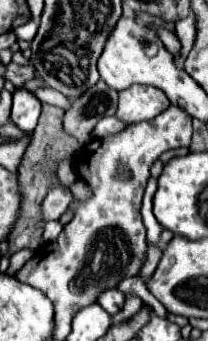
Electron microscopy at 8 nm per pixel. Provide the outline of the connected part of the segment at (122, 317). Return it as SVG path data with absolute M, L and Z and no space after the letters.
M126 294L126 304L124 308L112 316L112 322L114 324L122 324L122 322L128 322L130 318L134 318L134 314L138 314L138 310L142 310L142 300L138 296L132 296L132 294Z

